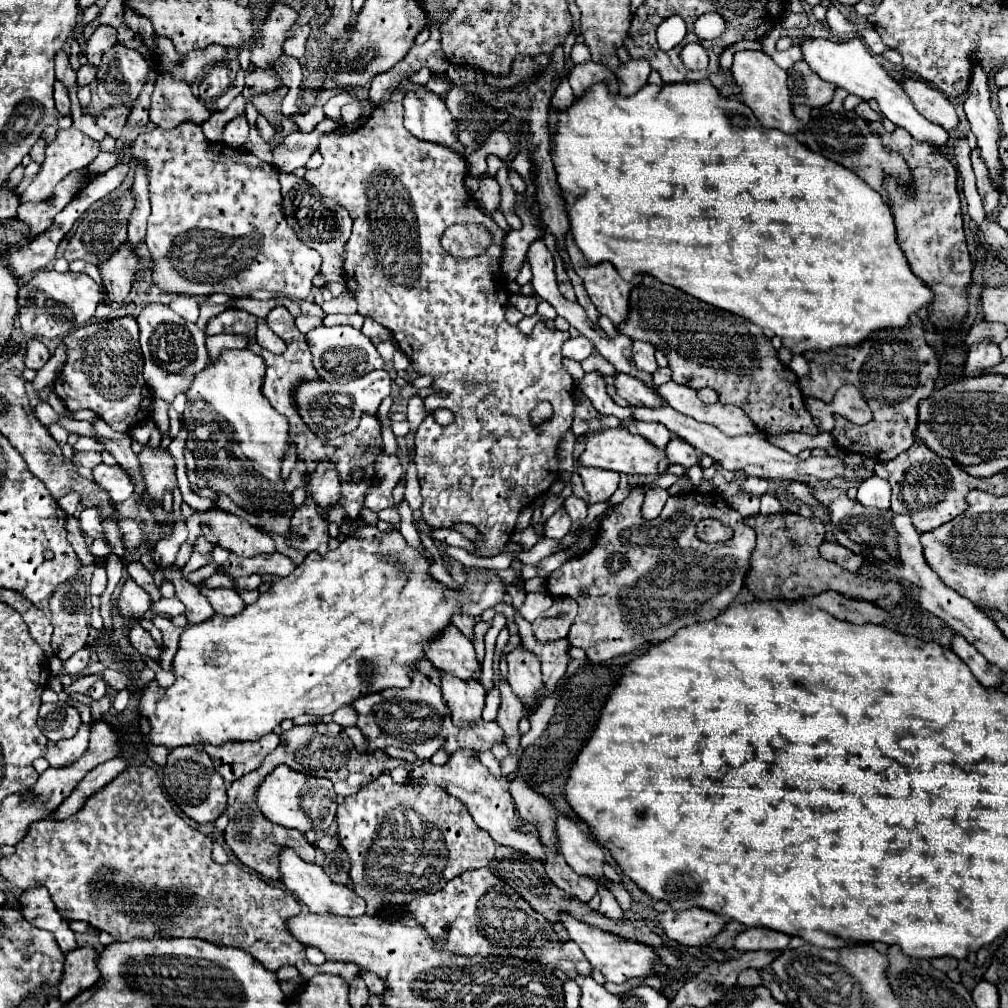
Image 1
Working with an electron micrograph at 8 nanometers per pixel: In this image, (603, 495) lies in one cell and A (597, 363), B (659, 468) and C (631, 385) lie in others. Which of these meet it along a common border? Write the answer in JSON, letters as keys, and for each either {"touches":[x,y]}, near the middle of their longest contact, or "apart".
{"A":"apart","B":{"touches":[601,468]},"C":"apart"}

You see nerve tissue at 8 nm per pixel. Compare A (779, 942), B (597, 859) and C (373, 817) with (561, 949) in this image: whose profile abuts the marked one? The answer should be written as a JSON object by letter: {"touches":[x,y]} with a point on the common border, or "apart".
{"A":"apart","B":"apart","C":{"touches":[444,886]}}

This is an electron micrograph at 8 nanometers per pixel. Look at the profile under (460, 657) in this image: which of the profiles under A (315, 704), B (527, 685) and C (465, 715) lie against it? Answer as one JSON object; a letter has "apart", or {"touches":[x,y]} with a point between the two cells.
{"A":{"touches":[433,639]},"B":"apart","C":{"touches":[458,677]}}

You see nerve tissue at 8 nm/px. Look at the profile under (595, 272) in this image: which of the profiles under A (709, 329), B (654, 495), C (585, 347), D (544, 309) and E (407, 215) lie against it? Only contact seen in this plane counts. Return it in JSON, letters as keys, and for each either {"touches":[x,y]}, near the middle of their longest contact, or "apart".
{"A":{"touches":[627,309]},"B":"apart","C":"apart","D":"apart","E":"apart"}

